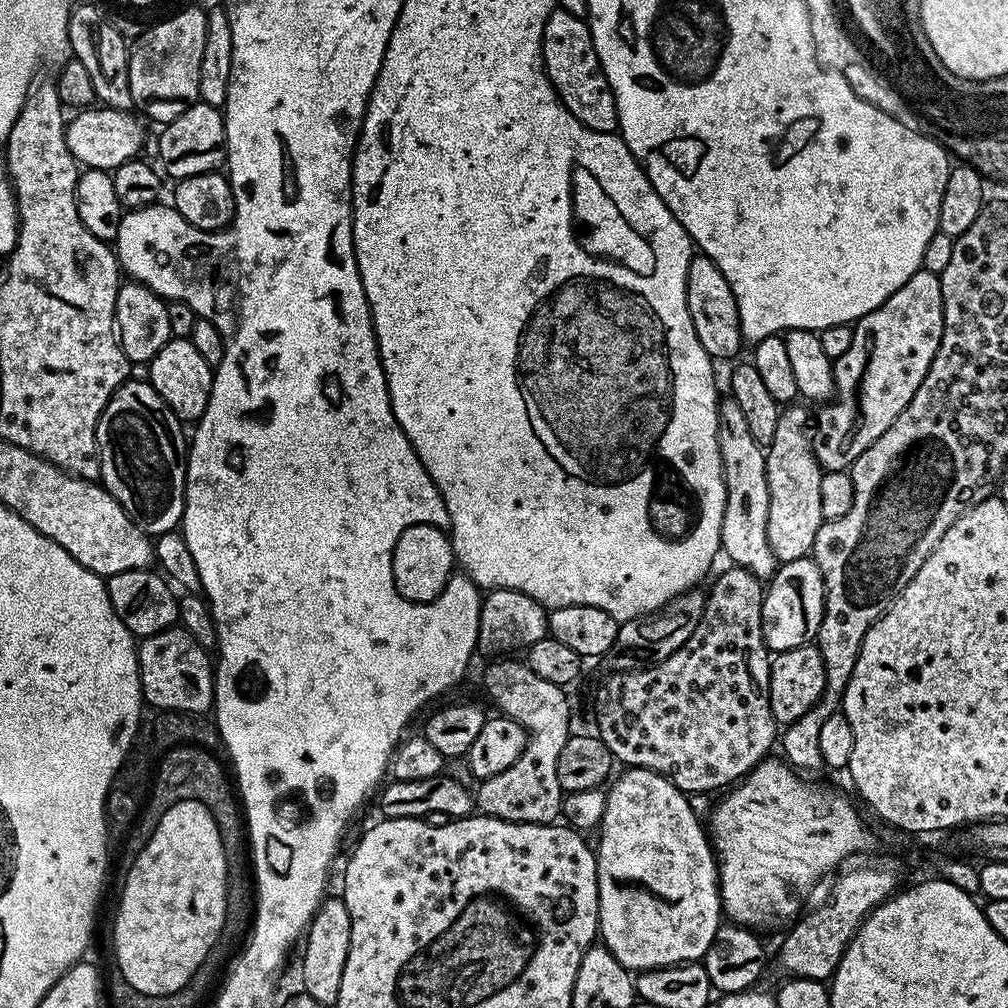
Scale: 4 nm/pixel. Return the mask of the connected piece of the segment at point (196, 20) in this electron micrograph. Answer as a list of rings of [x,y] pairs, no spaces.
[[[184,8],[181,12],[174,13],[169,20],[154,25],[149,32],[148,29],[141,31],[140,35],[131,41],[128,50],[130,94],[137,113],[143,114],[149,121],[150,119],[160,120],[161,125],[166,125],[174,118],[178,118],[178,114],[182,114],[190,105],[200,100],[198,82],[202,66],[202,50],[206,46],[207,25],[208,12],[205,9]]]

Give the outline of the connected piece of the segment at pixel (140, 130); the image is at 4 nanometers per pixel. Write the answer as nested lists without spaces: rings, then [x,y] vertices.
[[[89,106],[77,111],[73,116],[76,117],[73,120],[71,117],[66,124],[66,142],[74,154],[77,165],[84,168],[115,170],[123,163],[141,155],[145,121],[135,111],[123,112],[103,106]]]

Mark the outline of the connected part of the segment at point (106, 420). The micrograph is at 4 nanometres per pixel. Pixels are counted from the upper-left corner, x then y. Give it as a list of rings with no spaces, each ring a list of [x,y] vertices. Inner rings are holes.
[[[125,379],[124,383],[108,399],[96,427],[96,451],[100,453],[100,480],[102,481],[102,487],[120,503],[122,510],[134,521],[136,527],[149,537],[155,538],[167,532],[177,531],[181,527],[184,518],[184,483],[188,477],[188,450],[190,444],[186,439],[186,432],[184,436],[185,425],[173,414],[170,406],[166,406],[166,402],[162,402],[162,398],[152,389],[151,384],[143,379],[140,379],[141,381],[132,379]]]

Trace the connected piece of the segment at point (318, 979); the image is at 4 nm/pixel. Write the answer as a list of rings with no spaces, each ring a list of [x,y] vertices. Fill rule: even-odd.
[[[329,895],[321,900],[320,909],[312,915],[312,923],[303,937],[304,957],[300,960],[300,980],[304,983],[303,995],[314,998],[321,1006],[335,1005],[338,998],[338,986],[342,986],[342,970],[346,970],[346,954],[350,954],[350,910],[346,910],[346,902],[339,896]]]

